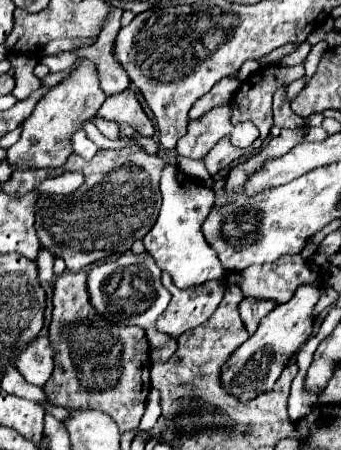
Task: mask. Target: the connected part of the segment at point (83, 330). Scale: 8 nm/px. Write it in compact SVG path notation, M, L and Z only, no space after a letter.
M65 271L55 277L49 341L55 369L41 387L49 403L65 409L99 409L113 417L121 433L139 427L151 387L149 341L141 327L115 327L91 311L87 271Z

